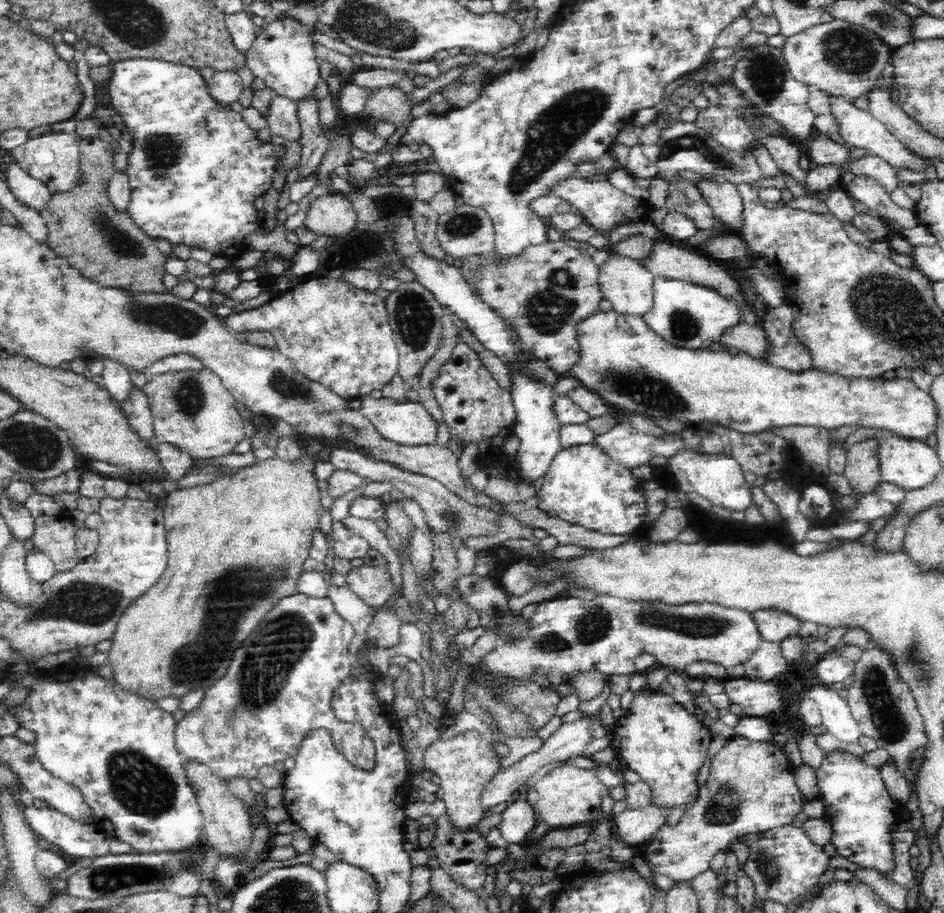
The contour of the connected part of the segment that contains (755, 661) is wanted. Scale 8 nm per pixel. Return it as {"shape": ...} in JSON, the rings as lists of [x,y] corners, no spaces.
{"shape":[[[763,641],[755,653],[742,665],[743,676],[746,678],[770,680],[785,674],[790,663],[783,657],[779,642]]]}

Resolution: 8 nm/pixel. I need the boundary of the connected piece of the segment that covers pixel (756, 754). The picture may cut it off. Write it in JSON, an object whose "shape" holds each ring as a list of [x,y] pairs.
{"shape":[[[742,735],[730,738],[725,746],[712,759],[710,777],[699,787],[698,798],[686,808],[682,819],[674,826],[663,824],[653,837],[641,845],[641,853],[649,868],[658,875],[680,883],[693,883],[702,872],[710,869],[710,860],[720,849],[730,847],[732,838],[759,833],[768,828],[790,824],[803,812],[806,797],[795,783],[795,766],[783,749],[772,742],[757,742]]]}

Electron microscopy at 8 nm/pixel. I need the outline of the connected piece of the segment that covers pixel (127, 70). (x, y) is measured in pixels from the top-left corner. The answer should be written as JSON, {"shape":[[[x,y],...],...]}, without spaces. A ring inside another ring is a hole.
{"shape":[[[126,58],[120,62],[112,62],[112,76],[109,82],[109,93],[111,98],[110,107],[117,110],[123,118],[126,128],[132,135],[132,150],[127,154],[128,164],[125,173],[129,178],[131,188],[130,202],[125,206],[125,210],[133,218],[133,221],[150,237],[156,240],[166,240],[170,244],[184,244],[190,249],[201,249],[210,252],[213,256],[232,256],[245,253],[248,245],[244,240],[260,230],[260,217],[258,210],[254,206],[256,198],[264,195],[266,190],[272,188],[274,176],[278,172],[278,164],[286,158],[286,145],[280,146],[272,142],[263,142],[259,138],[259,133],[254,132],[250,126],[242,119],[239,112],[230,109],[230,105],[222,104],[212,98],[207,81],[202,78],[202,74],[197,68],[182,65],[182,63],[165,62],[156,58]]]}

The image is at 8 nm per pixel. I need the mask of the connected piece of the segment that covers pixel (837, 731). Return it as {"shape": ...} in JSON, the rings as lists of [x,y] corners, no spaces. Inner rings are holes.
{"shape":[[[814,684],[808,690],[808,695],[819,706],[822,724],[829,734],[844,744],[859,744],[862,730],[852,716],[848,701],[841,698],[838,691],[822,684]]]}

